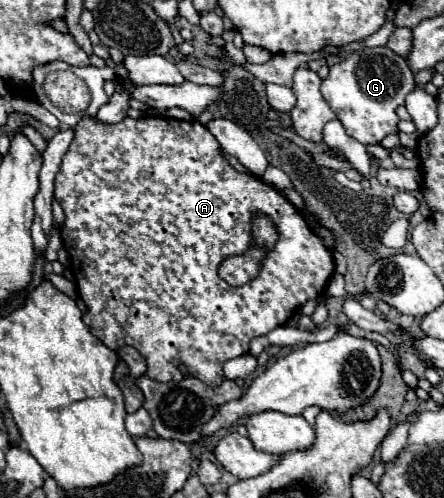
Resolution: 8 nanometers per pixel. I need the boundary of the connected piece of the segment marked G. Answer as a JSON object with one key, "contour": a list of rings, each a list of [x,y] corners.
{"contour":[[[388,46],[364,48],[340,64],[330,68],[330,74],[322,80],[322,96],[346,128],[348,136],[362,144],[378,144],[386,134],[398,132],[396,108],[404,104],[406,94],[414,88],[414,74],[406,60],[394,54]]]}

